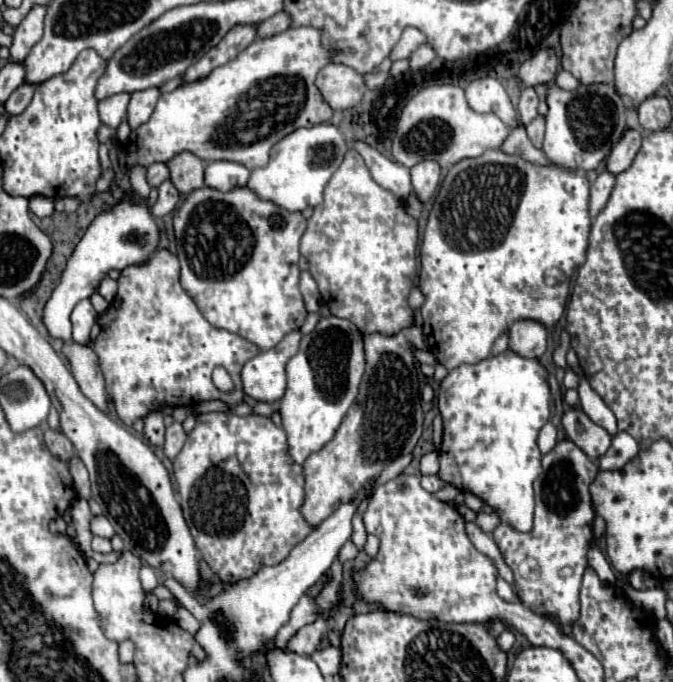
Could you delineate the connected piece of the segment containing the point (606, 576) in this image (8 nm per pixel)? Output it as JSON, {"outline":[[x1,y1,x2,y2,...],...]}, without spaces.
{"outline":[[592,546,587,554,588,565,599,574,599,578,603,578,603,582,611,582,615,584,615,572,609,566,605,554,597,547]]}

